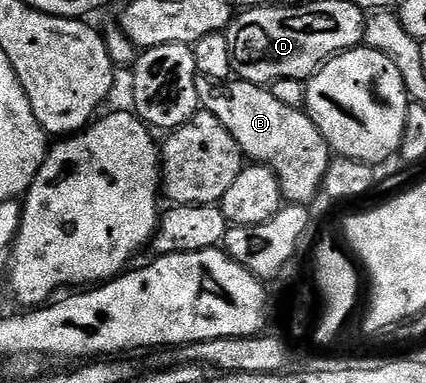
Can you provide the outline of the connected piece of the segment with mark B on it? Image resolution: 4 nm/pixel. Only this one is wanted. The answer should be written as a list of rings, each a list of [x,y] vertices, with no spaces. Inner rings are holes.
[[[230,80],[225,84],[210,84],[207,87],[204,90],[204,109],[212,112],[212,116],[216,116],[216,120],[220,120],[228,132],[232,132],[232,140],[236,140],[251,163],[266,166],[278,177],[282,197],[287,203],[310,204],[314,197],[319,197],[322,181],[332,161],[332,151],[305,109],[288,108],[288,104],[280,104],[280,100],[272,96],[269,88],[251,82]]]

